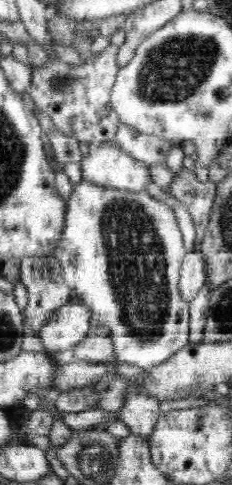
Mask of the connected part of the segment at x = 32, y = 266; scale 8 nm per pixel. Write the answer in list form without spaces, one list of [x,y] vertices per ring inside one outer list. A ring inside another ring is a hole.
[[[28,256],[21,259],[19,269],[19,280],[26,286],[28,303],[23,310],[25,319],[23,324],[38,335],[40,328],[49,320],[54,312],[57,311],[66,301],[71,298],[71,288],[65,284],[61,273],[61,266],[56,257],[53,256]]]

